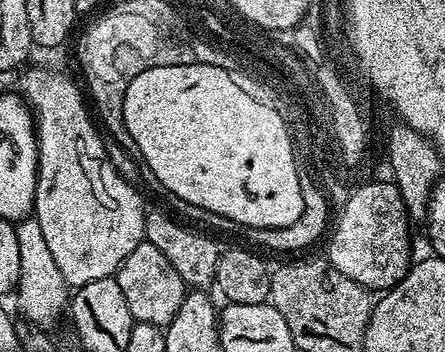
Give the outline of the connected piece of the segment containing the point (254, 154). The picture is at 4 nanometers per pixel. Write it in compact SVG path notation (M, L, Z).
M171 64L164 67L146 69L137 73L133 81L129 81L129 89L123 102L123 120L125 129L129 129L134 150L143 154L149 170L155 179L171 195L176 195L187 207L199 207L209 213L217 213L221 217L229 217L241 225L254 227L256 223L287 223L289 217L297 214L297 189L295 174L300 170L295 164L293 152L289 149L287 135L279 135L279 129L273 129L271 123L263 123L263 111L251 111L253 103L247 103L247 95L239 95L239 89L223 87L223 79L215 79L215 71L210 71L203 64Z

